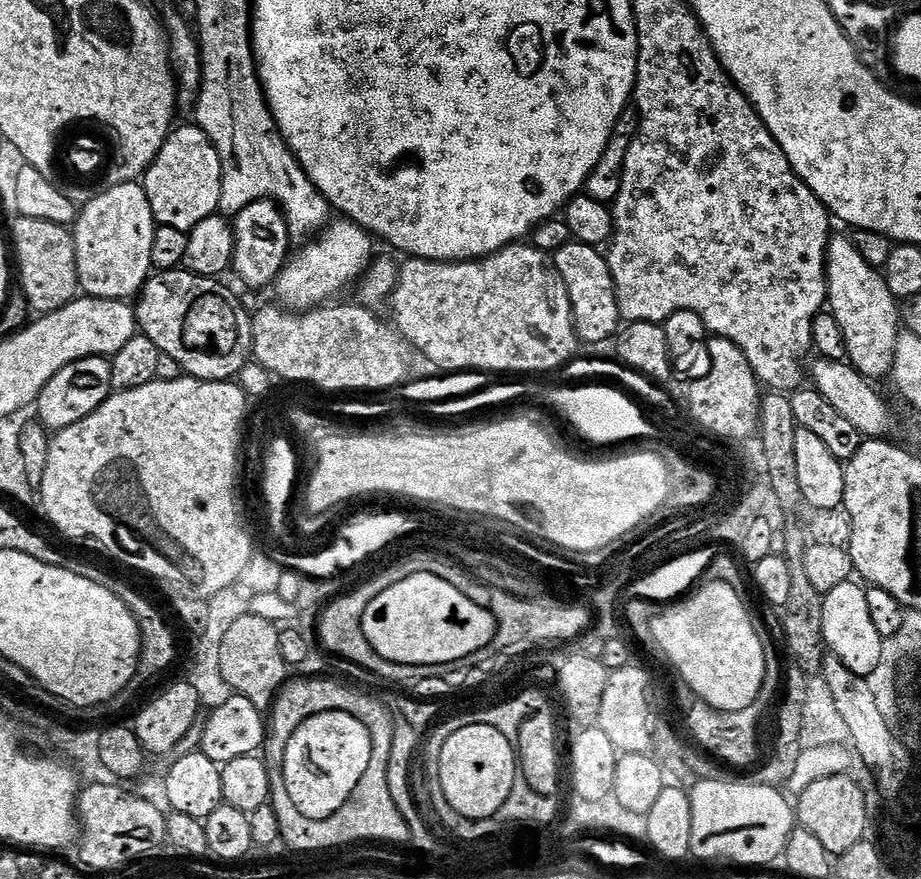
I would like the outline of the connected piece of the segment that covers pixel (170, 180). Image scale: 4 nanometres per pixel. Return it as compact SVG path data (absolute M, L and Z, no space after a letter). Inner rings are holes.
M184 128L173 131L158 150L154 162L142 177L146 198L157 225L187 234L206 218L217 215L222 198L222 160L215 146L201 131Z

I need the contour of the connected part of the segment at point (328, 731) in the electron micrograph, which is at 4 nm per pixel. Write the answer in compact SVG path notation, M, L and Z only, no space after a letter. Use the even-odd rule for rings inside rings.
M323 712L306 720L306 726L298 731L300 748L320 748L320 814L310 814L310 818L330 818L330 814L346 806L358 782L362 782L366 766L370 766L370 734L366 726L362 726L362 722L358 722L358 718L354 718L349 712Z

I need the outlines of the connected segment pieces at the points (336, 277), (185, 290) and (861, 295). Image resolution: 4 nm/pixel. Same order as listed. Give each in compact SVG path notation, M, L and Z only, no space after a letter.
M336 218L325 227L319 236L305 243L300 253L293 255L285 264L276 279L274 293L284 308L299 312L327 305L335 301L343 288L357 283L368 270L374 259L372 253L373 237L364 228L359 228L352 220Z
M177 266L169 272L157 271L149 276L135 301L136 322L139 331L165 356L174 358L178 366L194 380L231 381L239 377L240 372L253 359L252 317L244 304L228 288L220 285L219 279L211 276L199 276Z
M833 235L828 242L828 302L832 316L842 326L847 359L852 367L873 382L880 382L892 370L894 350L902 331L900 310L881 269L870 266L858 250L855 239Z

